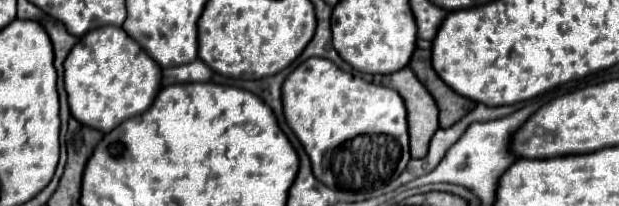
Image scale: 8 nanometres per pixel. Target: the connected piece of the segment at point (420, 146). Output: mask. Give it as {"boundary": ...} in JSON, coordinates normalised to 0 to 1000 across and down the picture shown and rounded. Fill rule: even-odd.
{"boundary":[[[659,320],[630,359],[627,417],[649,466],[659,524],[662,748],[666,767],[685,767],[691,748],[691,699],[708,631],[708,515]]]}

